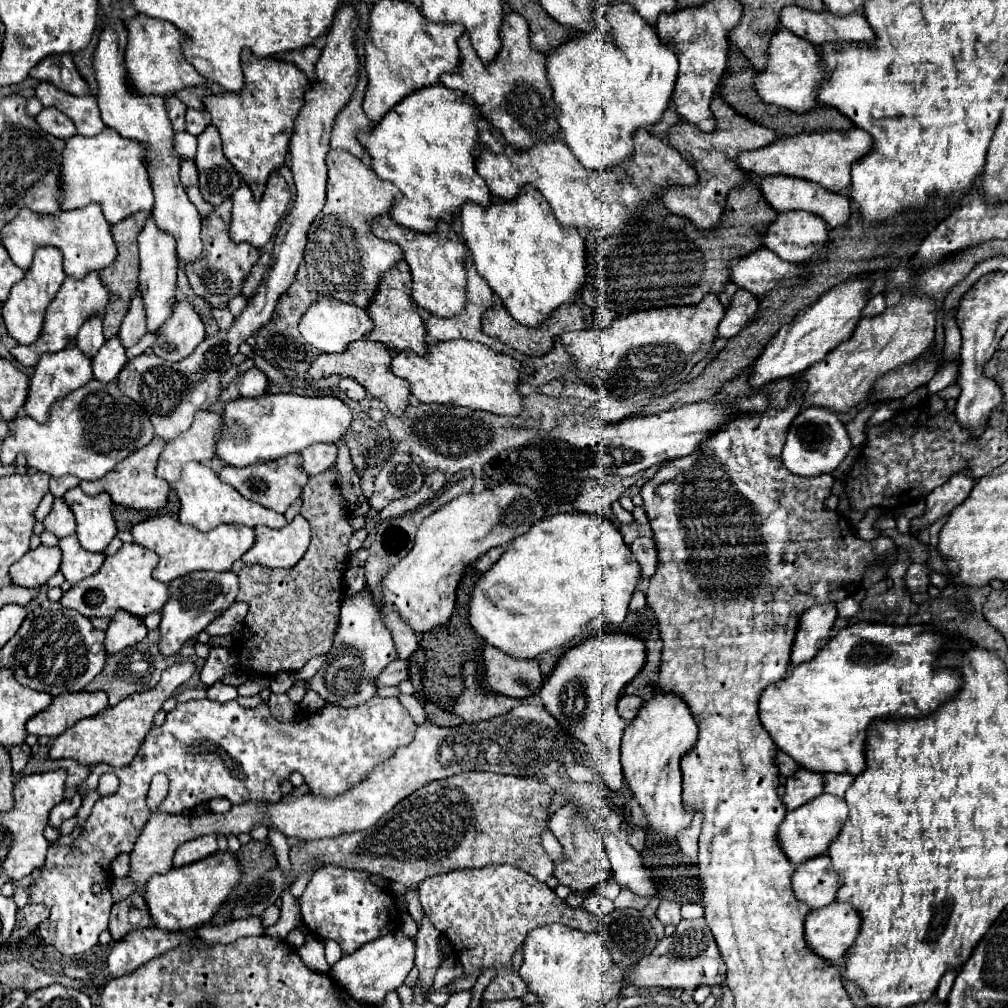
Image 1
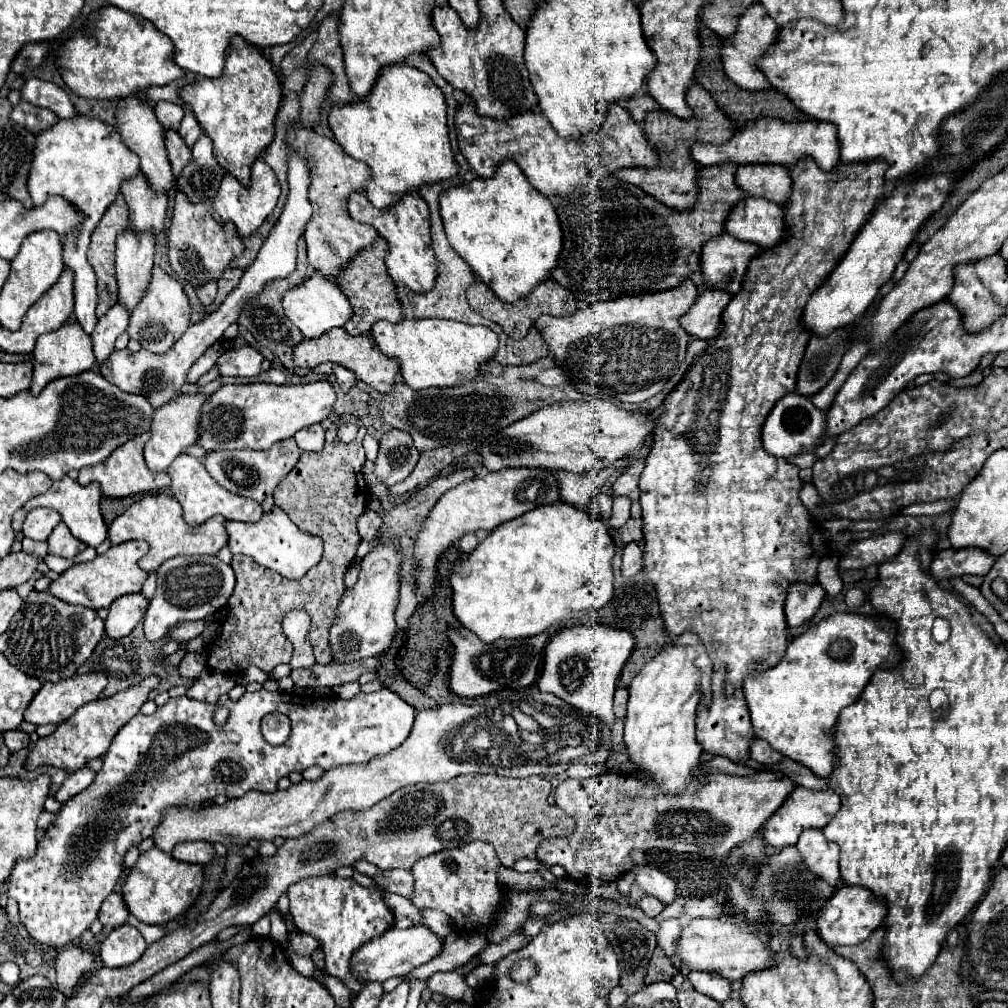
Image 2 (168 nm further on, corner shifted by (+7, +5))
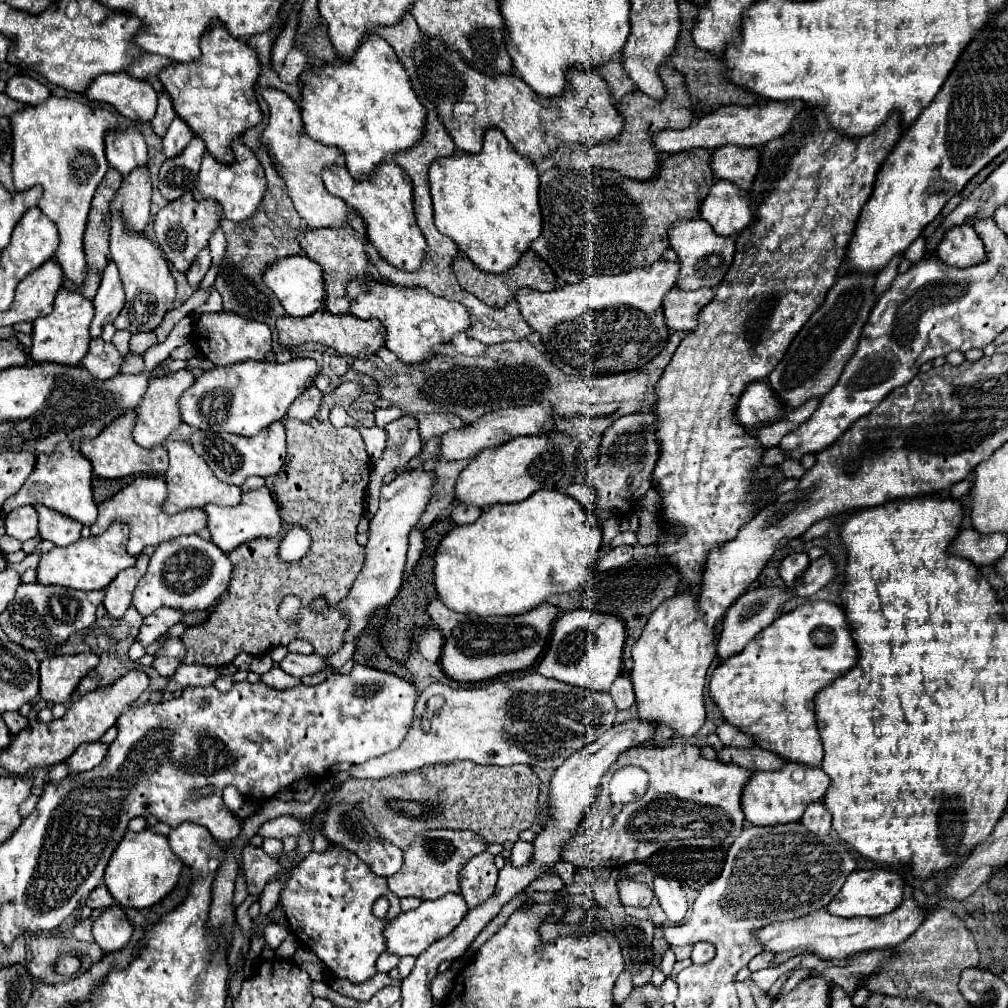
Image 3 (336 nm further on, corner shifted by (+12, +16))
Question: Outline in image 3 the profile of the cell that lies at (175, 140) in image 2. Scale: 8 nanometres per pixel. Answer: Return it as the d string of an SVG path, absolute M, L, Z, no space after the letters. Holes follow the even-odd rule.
M118 72L116 76L96 76L82 96L90 102L106 102L114 106L118 114L130 118L134 124L150 122L156 114L154 88L148 82L130 78L126 72Z

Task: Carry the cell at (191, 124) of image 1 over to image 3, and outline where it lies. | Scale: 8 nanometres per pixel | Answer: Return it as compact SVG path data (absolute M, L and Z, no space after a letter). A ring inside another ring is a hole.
M174 118L174 122L170 124L164 140L162 140L162 150L164 150L164 156L166 158L174 158L178 156L186 146L188 142L194 138L192 130L188 128L188 124L184 124L184 120L180 118Z

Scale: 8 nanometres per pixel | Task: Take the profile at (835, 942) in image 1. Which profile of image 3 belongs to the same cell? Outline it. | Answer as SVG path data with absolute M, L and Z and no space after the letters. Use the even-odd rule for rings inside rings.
M876 868L876 870L856 870L848 876L844 888L838 892L836 900L828 906L828 912L854 918L854 916L882 916L892 912L904 900L904 878L890 868Z

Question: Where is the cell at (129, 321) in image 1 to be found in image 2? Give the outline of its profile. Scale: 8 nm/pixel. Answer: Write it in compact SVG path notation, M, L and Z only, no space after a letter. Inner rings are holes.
M125 231L117 237L117 289L119 303L133 313L139 301L145 295L145 287L149 287L151 271L153 271L153 239L149 235L133 235L133 231Z

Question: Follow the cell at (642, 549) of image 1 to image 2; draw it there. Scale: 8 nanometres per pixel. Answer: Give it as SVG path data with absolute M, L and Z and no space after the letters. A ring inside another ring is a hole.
M631 541L623 547L623 563L621 563L621 573L623 577L633 577L641 571L643 563L643 551L637 541Z

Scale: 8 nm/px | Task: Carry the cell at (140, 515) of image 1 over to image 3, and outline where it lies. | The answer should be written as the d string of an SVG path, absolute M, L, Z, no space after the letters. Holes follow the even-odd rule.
M94 476L94 500L100 504L106 498L114 496L118 490L122 490L124 486L128 486L132 482L134 476L126 476L126 478L118 478L118 480L104 480Z

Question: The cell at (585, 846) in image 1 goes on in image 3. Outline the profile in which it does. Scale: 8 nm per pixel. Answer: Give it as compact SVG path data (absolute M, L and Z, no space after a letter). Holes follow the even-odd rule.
M678 742L674 746L642 744L632 748L624 752L616 764L612 764L608 774L604 774L596 802L584 812L576 836L572 836L572 840L564 846L562 860L576 868L622 868L630 862L644 862L658 850L700 846L700 866L710 862L710 866L714 864L720 868L730 844L744 828L740 796L750 774L752 772L744 768L702 758L700 748L690 742ZM626 764L644 768L650 776L650 786L638 802L610 810L606 782Z

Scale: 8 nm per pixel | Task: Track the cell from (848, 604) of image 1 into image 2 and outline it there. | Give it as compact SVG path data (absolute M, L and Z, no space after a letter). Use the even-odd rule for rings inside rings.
M837 557L825 559L825 563L819 569L819 583L827 591L829 597L837 597L843 589L843 581L837 575Z

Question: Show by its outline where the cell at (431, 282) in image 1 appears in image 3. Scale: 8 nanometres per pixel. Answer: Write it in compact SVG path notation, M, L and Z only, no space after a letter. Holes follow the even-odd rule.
M380 162L366 180L354 180L344 166L330 166L322 170L322 182L332 196L342 198L350 208L354 208L366 224L370 242L376 246L378 254L390 264L414 272L420 268L424 258L426 240L416 224L412 208L412 182L408 174L394 162Z

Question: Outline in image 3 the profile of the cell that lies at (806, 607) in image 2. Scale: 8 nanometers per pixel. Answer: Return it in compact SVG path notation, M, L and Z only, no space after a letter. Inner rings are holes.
M790 552L778 566L778 574L784 580L786 586L792 586L796 582L796 576L808 566L808 556L804 552Z

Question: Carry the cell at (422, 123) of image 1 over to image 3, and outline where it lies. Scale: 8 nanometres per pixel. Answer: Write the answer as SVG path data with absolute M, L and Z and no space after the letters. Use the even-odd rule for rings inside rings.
M370 34L364 42L360 42L354 56L350 60L344 60L342 64L320 64L304 68L300 74L300 82L302 82L300 116L306 134L322 144L340 148L346 160L346 168L350 176L356 180L368 176L368 172L372 172L376 164L390 160L396 152L412 148L424 134L426 110L416 98L406 76L406 70L398 62L398 56L394 54L392 46L378 34Z

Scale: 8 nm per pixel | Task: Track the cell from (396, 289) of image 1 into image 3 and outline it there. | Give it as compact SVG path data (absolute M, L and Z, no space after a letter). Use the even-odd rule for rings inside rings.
M350 214L342 228L306 228L296 230L296 238L302 246L302 252L320 264L324 276L324 290L326 290L326 310L332 314L346 314L348 312L348 296L346 284L352 276L368 276L368 256L364 252L366 246L366 226L358 214Z

